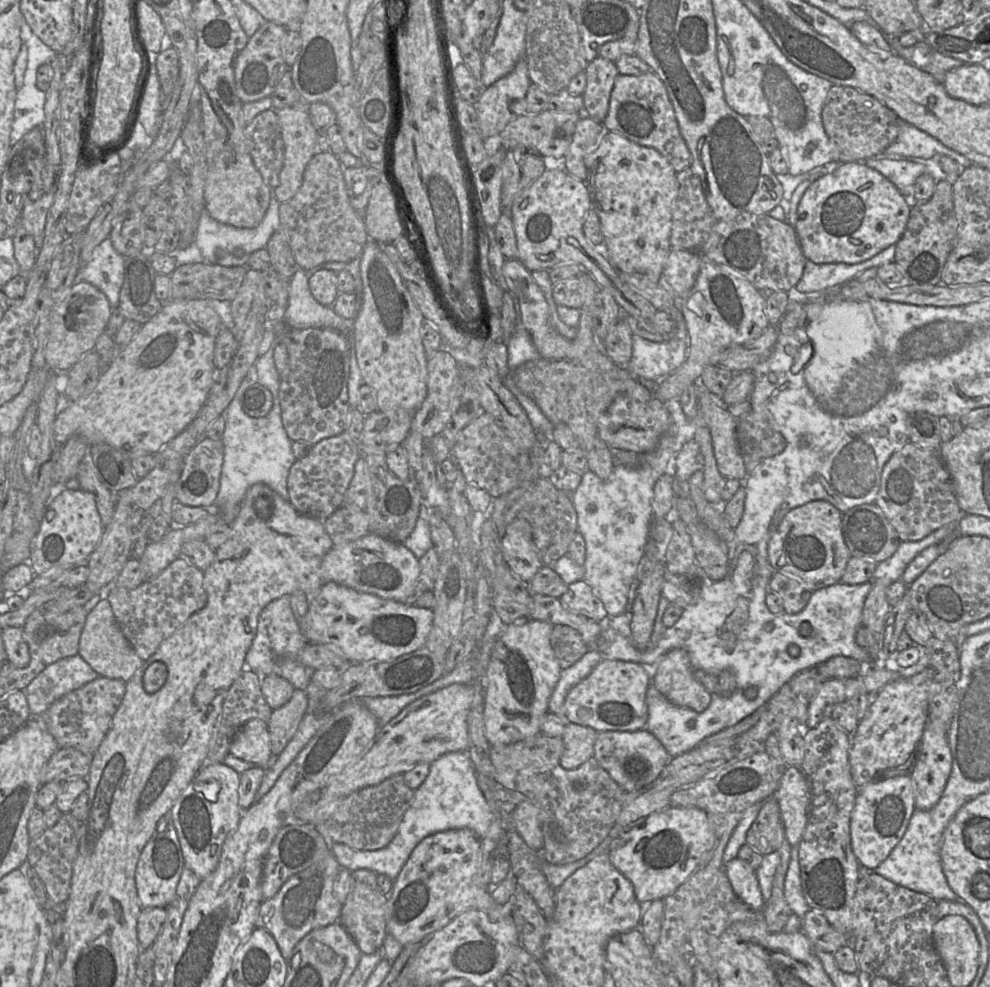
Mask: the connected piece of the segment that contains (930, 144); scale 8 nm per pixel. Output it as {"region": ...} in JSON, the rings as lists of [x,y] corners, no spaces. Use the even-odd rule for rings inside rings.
{"region":[[[902,121],[897,138],[880,156],[891,154],[924,159],[931,159],[934,155],[942,155],[952,158],[965,168],[972,165],[970,160],[949,149],[936,138]]]}

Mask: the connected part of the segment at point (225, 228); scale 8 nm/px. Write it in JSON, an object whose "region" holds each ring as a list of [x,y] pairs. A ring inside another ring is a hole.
{"region":[[[272,196],[264,219],[253,228],[237,228],[221,223],[212,218],[208,211],[204,209],[199,217],[194,238],[194,243],[199,248],[203,260],[207,263],[222,266],[234,267],[247,265],[250,255],[259,249],[266,248],[270,237],[281,225],[279,219],[280,204],[281,203]],[[237,248],[243,250],[243,256],[237,257],[233,254],[234,250]]]}

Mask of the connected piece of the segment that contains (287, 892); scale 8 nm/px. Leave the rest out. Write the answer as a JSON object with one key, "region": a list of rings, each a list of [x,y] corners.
{"region":[[[330,850],[321,860],[290,877],[275,896],[261,902],[256,926],[273,936],[286,960],[291,957],[296,945],[308,933],[339,923],[342,903],[334,895],[333,884],[341,869],[342,867]]]}

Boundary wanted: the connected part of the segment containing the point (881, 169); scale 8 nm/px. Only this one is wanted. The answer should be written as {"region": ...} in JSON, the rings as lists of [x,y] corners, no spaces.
{"region":[[[875,157],[863,162],[892,182],[911,207],[917,204],[913,197],[914,183],[919,176],[926,173],[924,165],[911,161],[888,160],[882,157]]]}

